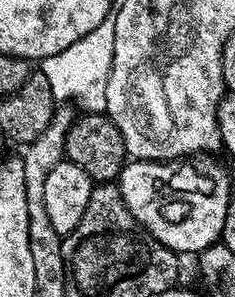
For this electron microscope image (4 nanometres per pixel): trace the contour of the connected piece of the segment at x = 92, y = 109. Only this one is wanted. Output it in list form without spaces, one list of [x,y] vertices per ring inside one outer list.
[[[114,22],[97,25],[93,33],[85,33],[81,41],[73,41],[69,49],[53,53],[53,57],[41,60],[41,70],[49,81],[56,104],[63,105],[72,99],[87,113],[103,113],[107,109],[107,78],[113,65]]]

